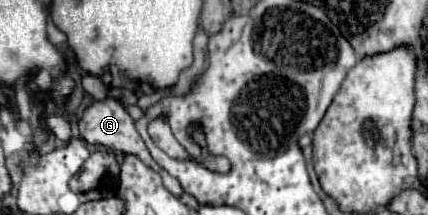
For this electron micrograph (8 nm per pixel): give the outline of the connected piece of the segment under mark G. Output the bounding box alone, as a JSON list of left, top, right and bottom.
[80,98,184,196]

